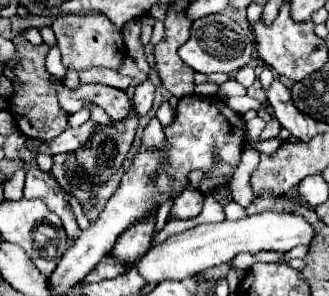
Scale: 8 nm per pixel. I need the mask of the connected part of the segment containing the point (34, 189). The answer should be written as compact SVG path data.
M28 167L26 169L26 183L24 183L24 197L46 199L50 211L54 211L62 219L62 225L68 233L68 239L72 241L72 237L78 231L78 223L76 223L76 217L74 217L68 201L64 199L64 191L60 189L60 185L56 183L56 179L50 173L40 171L38 167Z

